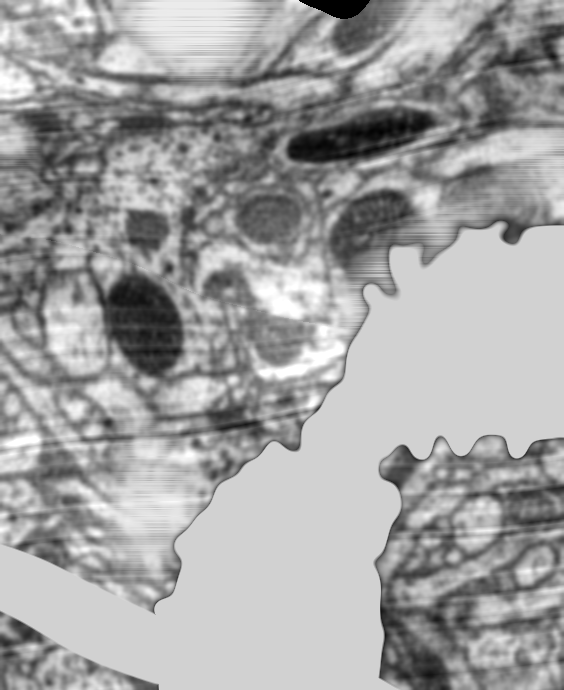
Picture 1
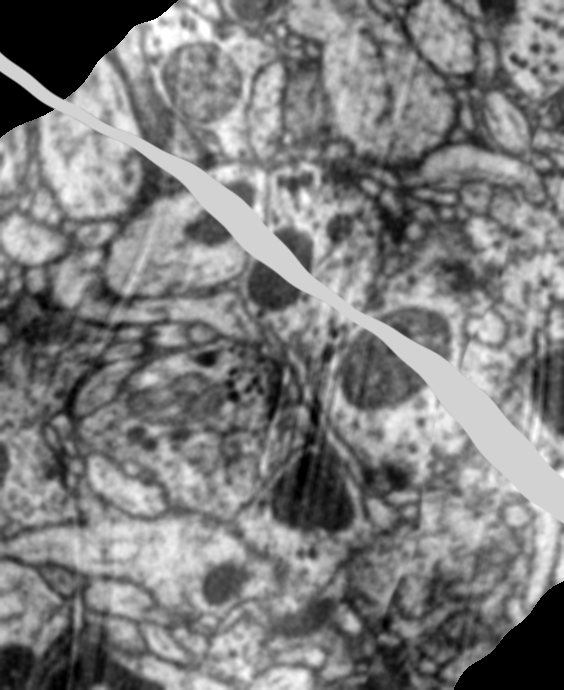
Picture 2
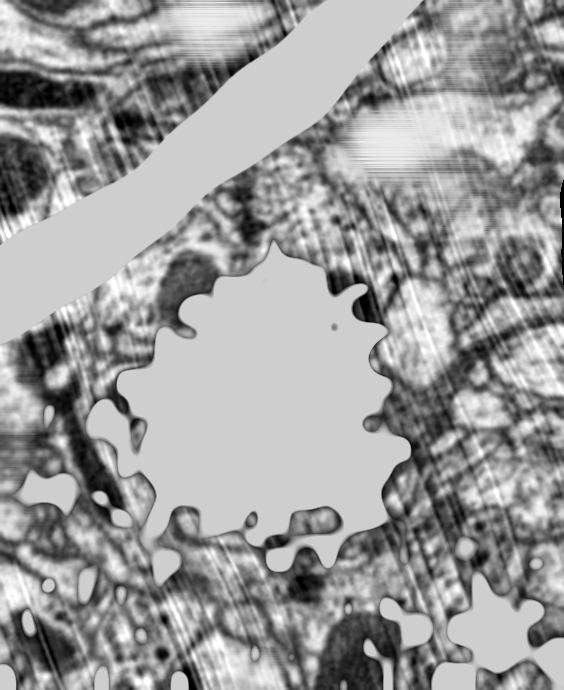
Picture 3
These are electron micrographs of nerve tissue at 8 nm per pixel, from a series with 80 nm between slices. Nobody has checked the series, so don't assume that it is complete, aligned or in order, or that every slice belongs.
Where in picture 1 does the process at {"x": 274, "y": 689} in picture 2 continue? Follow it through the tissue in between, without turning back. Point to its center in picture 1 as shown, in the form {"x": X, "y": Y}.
{"x": 478, "y": 526}

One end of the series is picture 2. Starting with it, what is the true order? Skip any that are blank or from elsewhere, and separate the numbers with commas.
2, 3, 1

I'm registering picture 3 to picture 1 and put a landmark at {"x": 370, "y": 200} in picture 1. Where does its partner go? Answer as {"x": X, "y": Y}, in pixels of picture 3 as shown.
{"x": 20, "y": 144}

